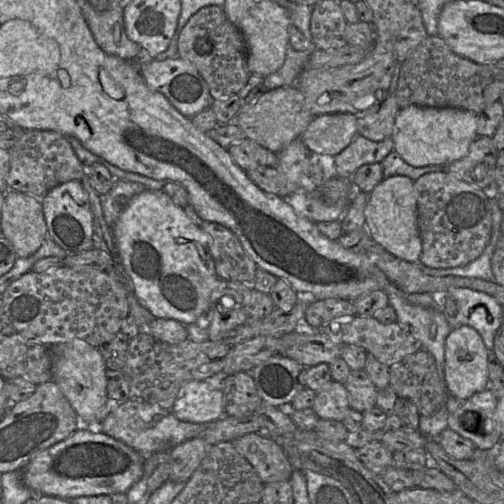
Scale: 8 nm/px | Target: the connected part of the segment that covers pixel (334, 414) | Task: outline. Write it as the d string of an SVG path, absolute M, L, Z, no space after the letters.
M332 381L316 394L312 409L319 419L342 422L351 409L345 385Z

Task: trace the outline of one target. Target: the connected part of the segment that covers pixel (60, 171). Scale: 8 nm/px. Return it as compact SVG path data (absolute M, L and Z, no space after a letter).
M25 130L21 138L9 149L10 170L6 177L9 190L24 192L42 198L52 188L87 174L67 136L49 130Z

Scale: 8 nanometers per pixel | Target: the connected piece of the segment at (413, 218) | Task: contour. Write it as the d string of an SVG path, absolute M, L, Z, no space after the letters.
M401 175L383 179L369 193L364 211L365 226L372 240L396 257L410 262L419 261L422 252L414 182Z

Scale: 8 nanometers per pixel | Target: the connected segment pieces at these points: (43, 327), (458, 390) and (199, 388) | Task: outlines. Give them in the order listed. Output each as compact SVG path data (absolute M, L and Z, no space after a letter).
M67 266L45 272L29 271L2 294L4 313L25 339L51 347L82 340L93 347L110 341L128 316L124 285L110 273Z
M462 325L453 329L445 341L443 379L448 395L467 399L473 394L488 389L488 349L481 335L471 326Z
M216 375L204 381L186 382L172 408L181 421L190 423L212 423L225 415L224 394L220 383L227 375Z

